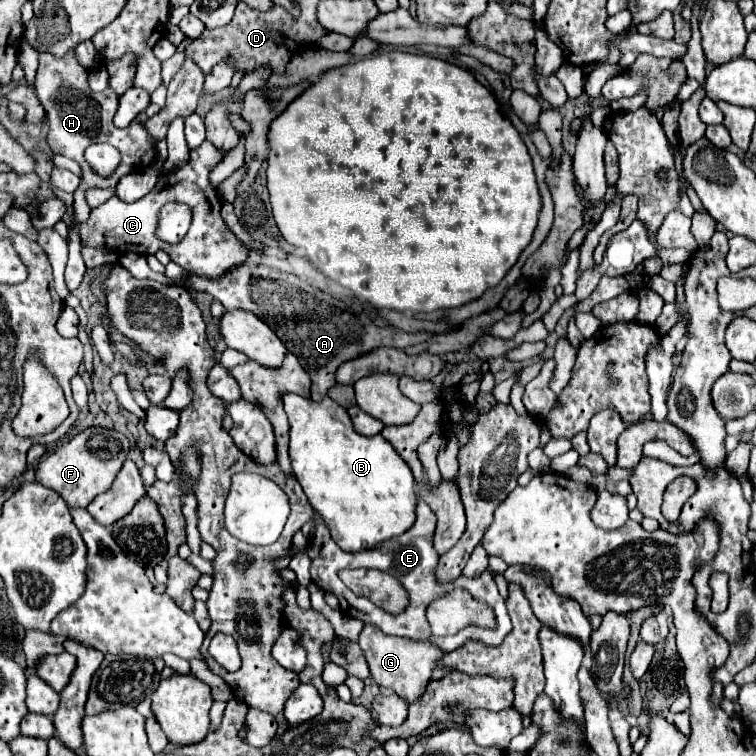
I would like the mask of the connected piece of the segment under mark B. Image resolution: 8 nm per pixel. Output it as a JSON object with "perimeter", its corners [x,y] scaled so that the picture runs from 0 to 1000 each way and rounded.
{"perimeter":[[[376,521],[376,542],[384,556],[384,608],[386,624],[397,638],[402,653],[407,656],[410,669],[426,683],[439,712],[447,717],[452,728],[474,730],[481,725],[492,725],[500,717],[534,706],[548,693],[548,632],[542,619],[526,606],[526,598],[511,585],[511,579],[500,577],[476,577],[468,571],[460,545],[447,537],[437,524],[426,532],[415,532],[413,526],[399,526],[397,521]]]}

